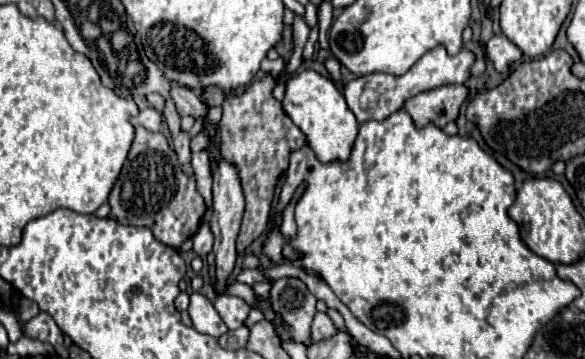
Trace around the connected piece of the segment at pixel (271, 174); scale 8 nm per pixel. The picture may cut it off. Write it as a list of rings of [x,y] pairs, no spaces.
[[[271,74],[251,82],[241,94],[231,94],[223,100],[223,118],[221,118],[221,156],[233,164],[239,172],[243,194],[245,194],[245,216],[241,222],[241,232],[237,238],[237,252],[243,254],[245,248],[257,240],[271,212],[271,202],[281,174],[287,170],[289,152],[305,146],[307,138],[299,126],[285,116],[281,102],[273,98],[275,80]]]

